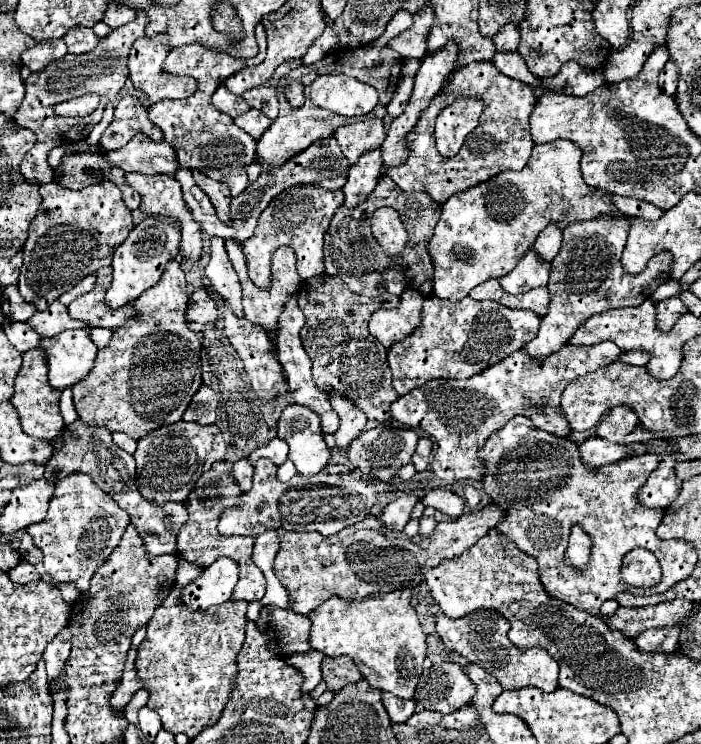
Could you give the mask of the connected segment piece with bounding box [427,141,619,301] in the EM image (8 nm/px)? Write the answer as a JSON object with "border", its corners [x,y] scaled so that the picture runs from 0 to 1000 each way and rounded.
{"border":[[[786,190],[763,195],[752,222],[743,230],[718,230],[689,246],[680,246],[678,251],[643,262],[629,276],[629,292],[609,329],[621,359],[618,397],[626,402],[655,405],[666,399],[669,391],[683,380],[689,380],[692,375],[718,372],[723,364],[735,359],[735,353],[746,345],[746,340],[760,332],[766,316],[783,297],[795,297],[800,305],[806,305],[815,297],[846,294],[863,286],[883,286],[866,265],[846,262],[846,254],[832,243],[832,235],[826,230],[826,214],[829,203],[815,190]]]}

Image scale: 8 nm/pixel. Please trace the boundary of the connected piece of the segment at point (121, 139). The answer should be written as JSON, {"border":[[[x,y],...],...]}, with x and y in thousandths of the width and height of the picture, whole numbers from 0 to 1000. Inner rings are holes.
{"border":[[[180,128],[167,136],[163,147],[161,165],[144,184],[144,195],[150,200],[170,200],[181,192],[193,179],[207,179],[218,190],[233,187],[233,176],[215,168],[210,144],[193,129]]]}

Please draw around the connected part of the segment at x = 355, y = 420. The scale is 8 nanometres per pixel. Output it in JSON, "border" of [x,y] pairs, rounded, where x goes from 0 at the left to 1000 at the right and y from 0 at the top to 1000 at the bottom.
{"border":[[[472,531],[469,539],[472,539],[472,547],[484,558],[484,566],[486,566],[484,579],[478,582],[478,593],[481,593],[484,603],[492,603],[518,579],[524,560],[518,558],[518,552],[504,547],[504,542],[498,542],[495,536],[489,536],[484,531]]]}

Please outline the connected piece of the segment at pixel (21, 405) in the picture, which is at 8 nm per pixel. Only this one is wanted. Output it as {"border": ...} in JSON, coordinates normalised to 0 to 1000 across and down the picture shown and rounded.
{"border":[[[39,472],[33,474],[33,491],[21,509],[21,531],[16,534],[16,542],[24,547],[30,558],[30,574],[39,585],[53,590],[78,590],[87,577],[93,574],[90,560],[84,555],[84,531],[87,526],[78,526],[67,515],[67,485],[61,483],[61,472]]]}

